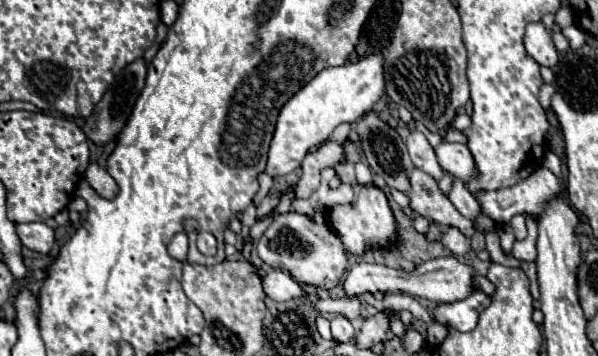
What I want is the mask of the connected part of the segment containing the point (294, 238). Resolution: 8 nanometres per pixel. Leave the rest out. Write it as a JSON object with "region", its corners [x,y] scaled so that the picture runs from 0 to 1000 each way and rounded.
{"region":[[[495,596],[468,601],[445,640],[428,697],[431,697],[431,719],[455,753],[482,758],[498,792],[535,803],[535,809],[559,809],[562,798],[569,798],[572,770],[582,747],[572,674],[562,663],[562,652],[552,635],[528,629],[515,607]]]}

